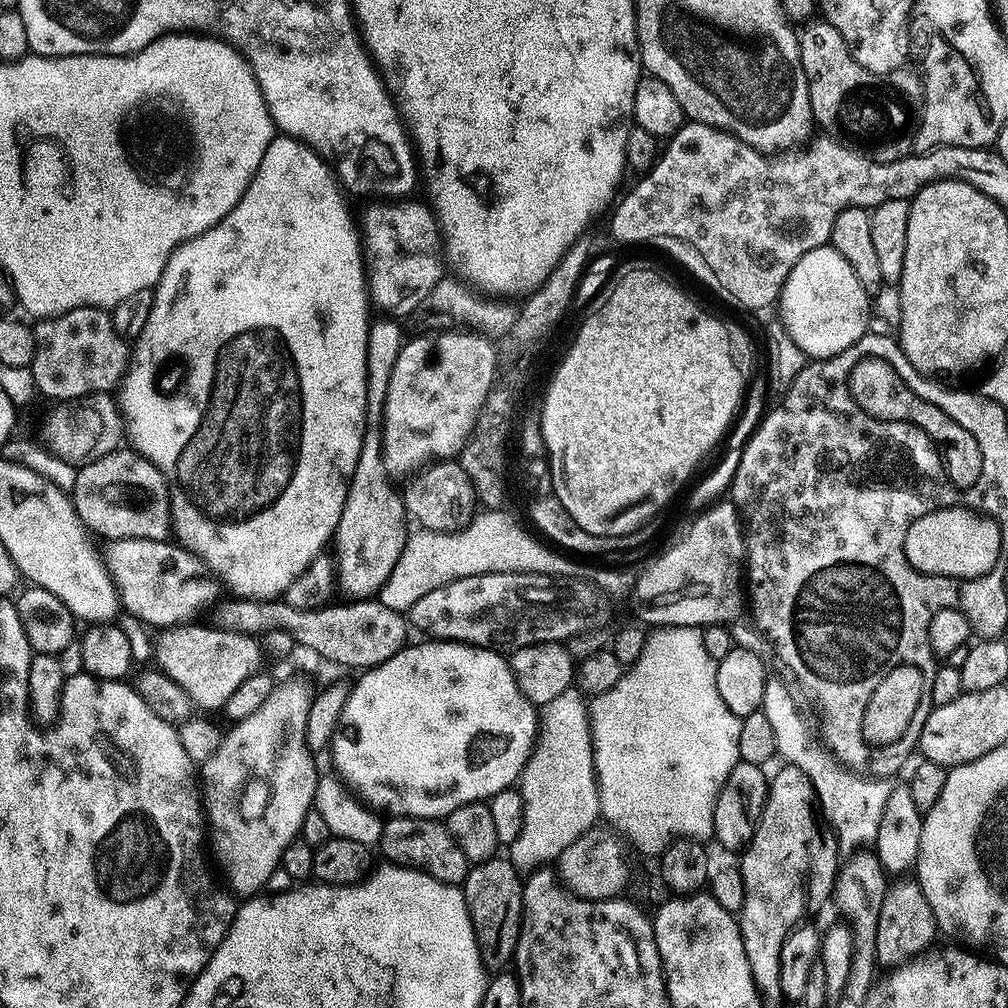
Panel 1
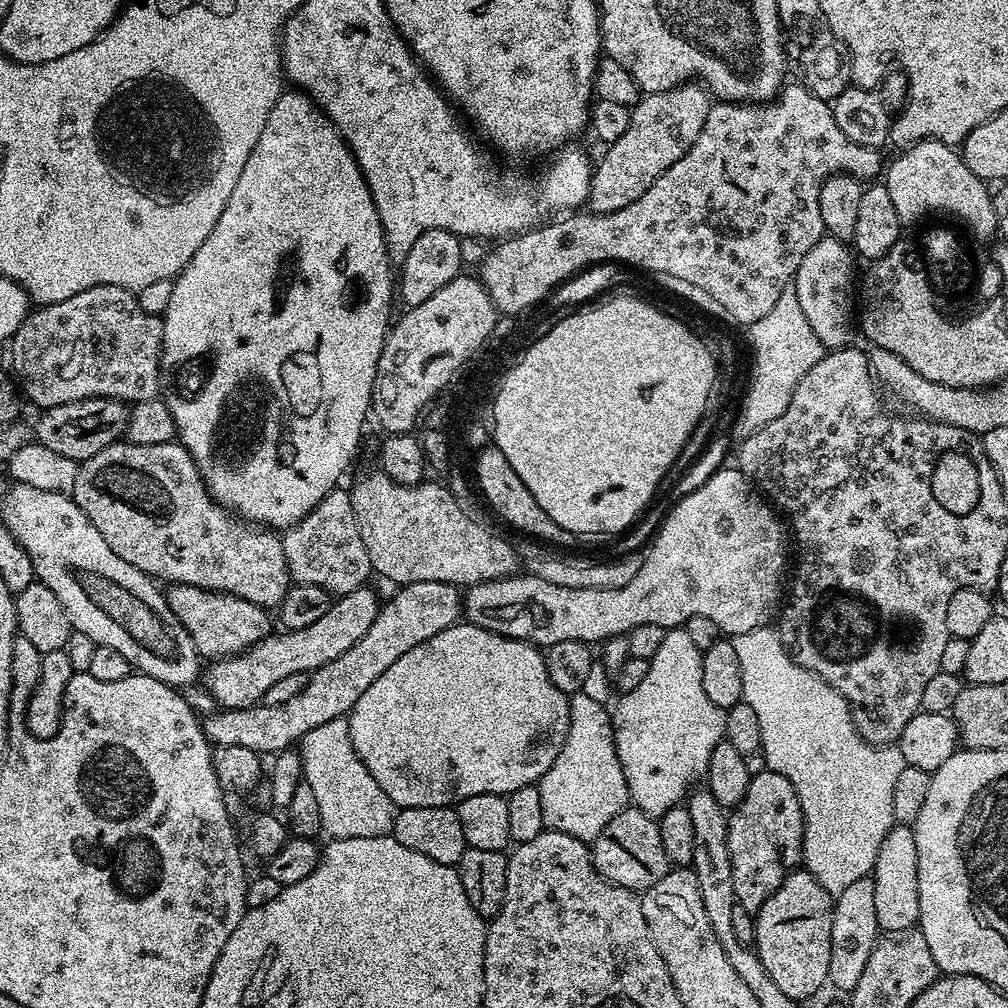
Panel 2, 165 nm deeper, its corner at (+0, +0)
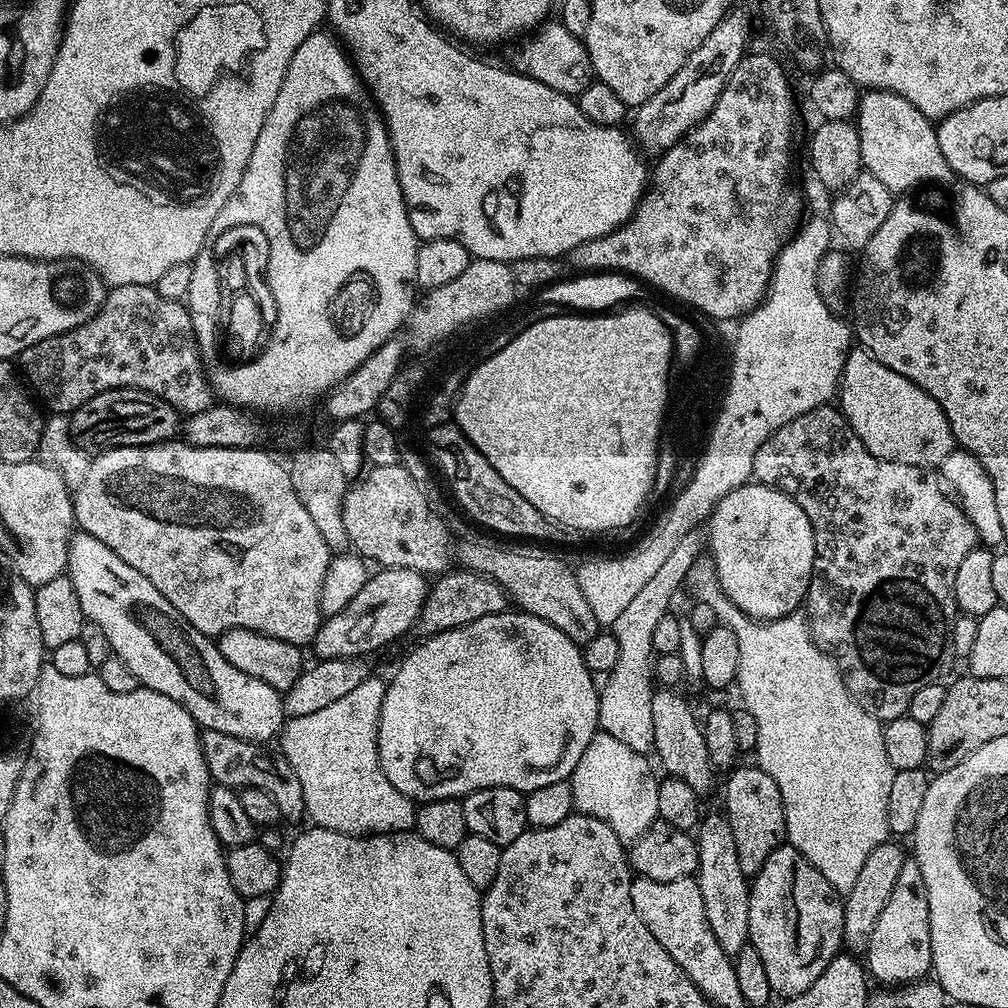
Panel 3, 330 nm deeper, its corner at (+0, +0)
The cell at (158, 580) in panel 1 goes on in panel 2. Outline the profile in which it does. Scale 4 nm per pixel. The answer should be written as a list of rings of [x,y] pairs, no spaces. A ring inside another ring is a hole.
[[[172,584],[169,589],[166,595],[170,610],[174,610],[174,618],[186,626],[201,657],[213,661],[223,660],[226,656],[239,656],[273,631],[269,609],[246,602],[246,598],[231,596],[228,592],[211,592],[189,584]]]

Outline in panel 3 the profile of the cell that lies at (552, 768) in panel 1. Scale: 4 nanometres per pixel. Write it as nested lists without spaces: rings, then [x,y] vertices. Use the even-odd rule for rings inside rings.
[[[603,730],[597,731],[596,737],[590,742],[586,754],[570,777],[575,811],[606,822],[622,841],[639,840],[657,823],[660,814],[660,786],[657,777],[652,777],[648,759],[645,753],[636,752],[626,746],[626,742],[622,742],[617,736]]]

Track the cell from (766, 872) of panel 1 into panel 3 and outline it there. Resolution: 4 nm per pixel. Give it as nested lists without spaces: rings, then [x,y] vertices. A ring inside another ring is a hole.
[[[759,766],[740,767],[733,767],[727,773],[729,776],[724,784],[724,810],[734,830],[738,862],[742,862],[745,876],[751,878],[760,871],[769,854],[785,843],[788,831],[778,782],[774,782],[774,778],[770,778],[770,774],[766,774],[766,770]]]

